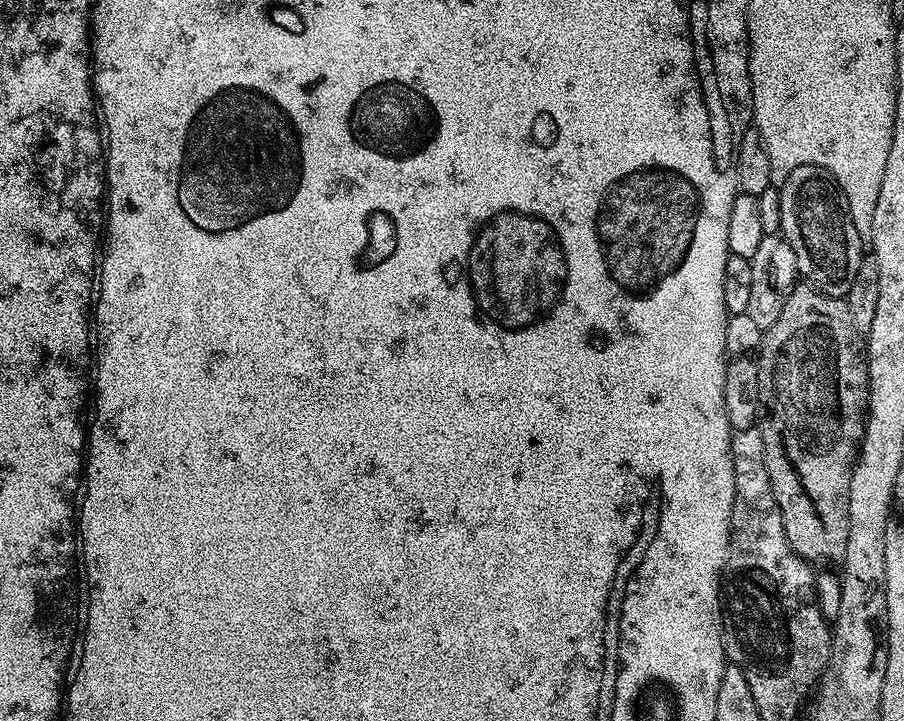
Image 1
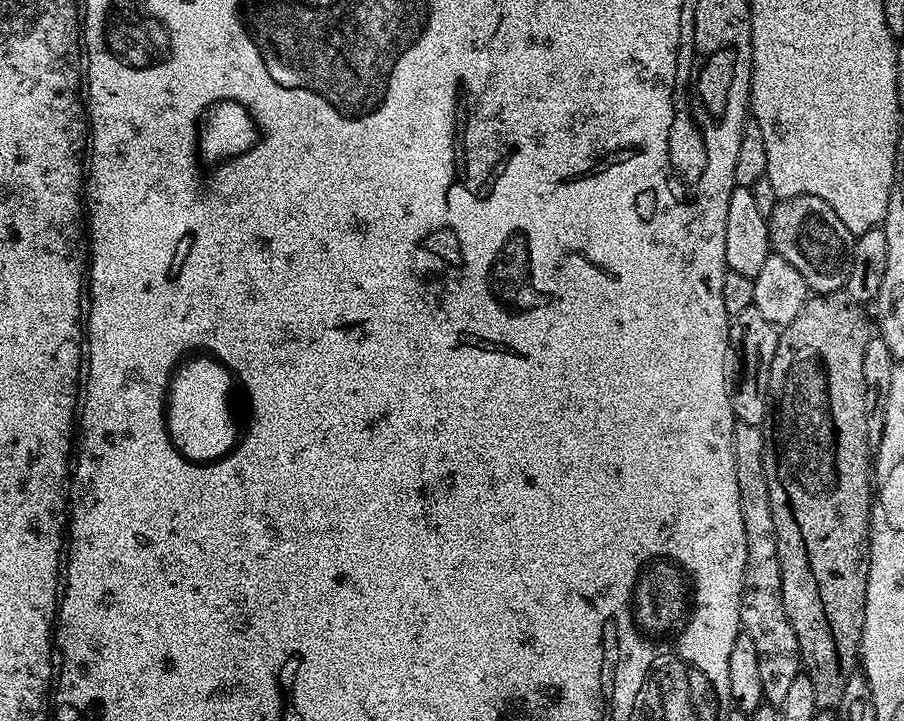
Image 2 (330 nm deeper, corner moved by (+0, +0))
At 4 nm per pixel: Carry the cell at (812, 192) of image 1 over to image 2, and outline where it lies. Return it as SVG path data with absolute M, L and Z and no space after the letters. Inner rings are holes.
M795 196L777 200L774 214L768 217L768 239L771 251L786 258L786 262L806 278L813 293L839 292L847 285L854 237L846 230L846 222L842 222L822 198Z

